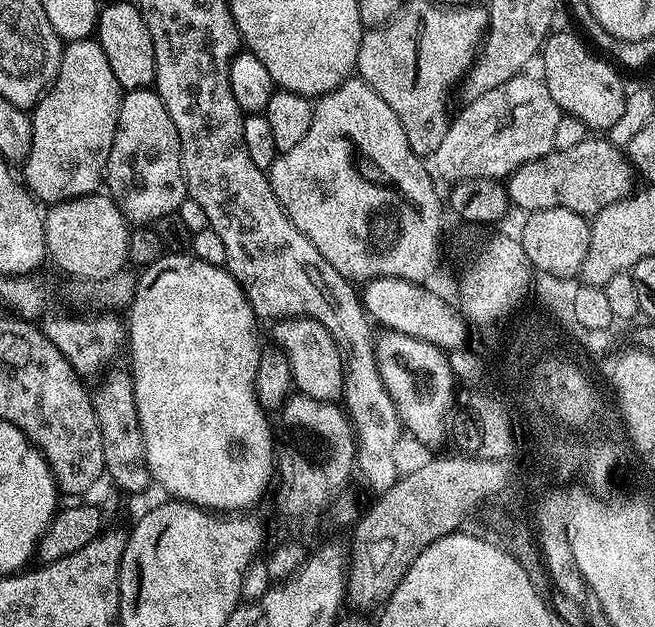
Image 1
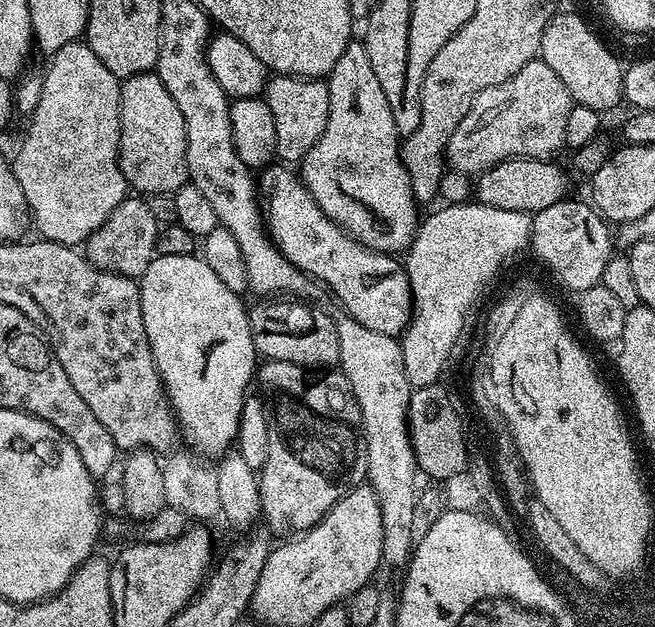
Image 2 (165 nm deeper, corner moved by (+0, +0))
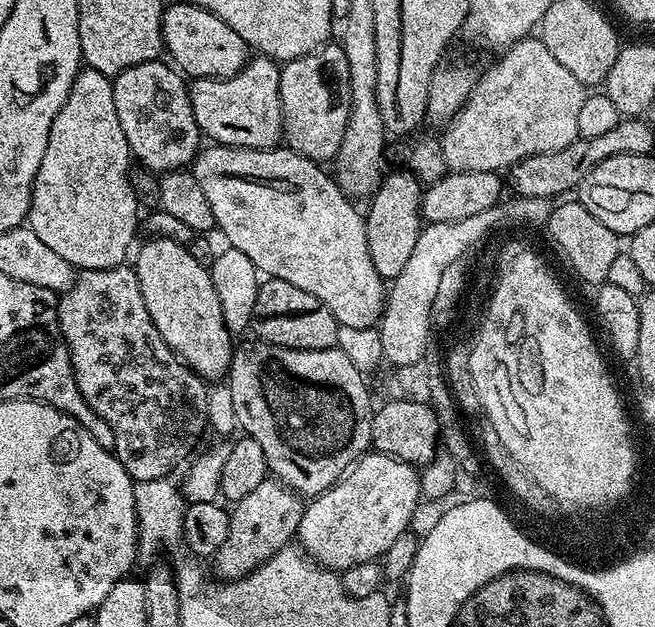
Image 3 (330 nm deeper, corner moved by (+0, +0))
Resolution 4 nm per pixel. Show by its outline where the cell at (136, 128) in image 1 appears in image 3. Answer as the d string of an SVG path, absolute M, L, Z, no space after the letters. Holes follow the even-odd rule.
M151 60L148 63L139 63L116 76L112 80L112 89L114 110L118 110L118 122L122 126L122 134L126 134L128 150L135 163L157 174L187 169L202 147L202 133L194 118L194 106L188 93L189 85L183 75L165 61Z

